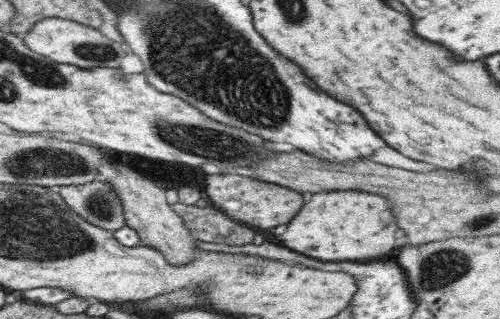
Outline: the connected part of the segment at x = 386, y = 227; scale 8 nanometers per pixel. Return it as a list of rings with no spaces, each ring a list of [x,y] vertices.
[[[332,191],[314,195],[288,223],[282,241],[288,249],[320,261],[358,261],[386,255],[394,249],[396,219],[392,207],[380,195],[360,191]]]

